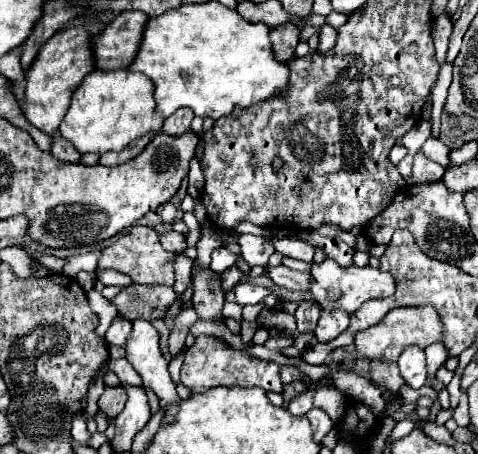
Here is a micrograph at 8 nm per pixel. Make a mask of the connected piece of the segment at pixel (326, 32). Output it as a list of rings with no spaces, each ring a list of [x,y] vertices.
[[[321,25],[319,29],[321,29],[321,35],[319,35],[319,47],[317,47],[317,51],[325,53],[325,51],[329,51],[335,45],[337,31],[333,27],[329,27],[329,25]]]

